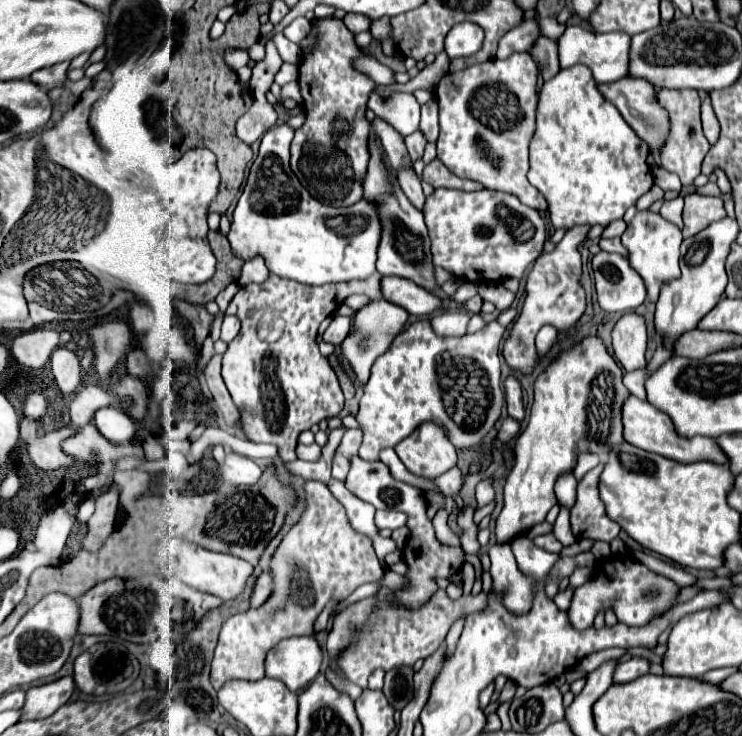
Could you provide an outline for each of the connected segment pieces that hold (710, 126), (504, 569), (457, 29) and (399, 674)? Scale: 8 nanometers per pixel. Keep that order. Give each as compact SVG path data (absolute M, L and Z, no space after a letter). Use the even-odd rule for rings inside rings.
M709 95L701 101L701 119L703 119L703 131L709 143L715 143L719 139L719 121L711 109L711 100Z
M493 545L489 549L491 557L491 575L493 575L493 589L503 593L503 605L521 615L531 609L533 601L533 587L531 579L527 579L519 569L517 561L511 553L509 545Z
M473 23L453 25L453 29L445 37L445 53L449 59L475 55L483 45L483 29Z
M397 667L385 673L383 695L395 711L401 711L413 697L413 667Z

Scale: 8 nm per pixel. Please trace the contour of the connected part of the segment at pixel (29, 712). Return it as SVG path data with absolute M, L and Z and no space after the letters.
M61 677L57 681L29 687L25 691L25 703L21 707L21 719L45 719L65 705L75 689L73 677Z

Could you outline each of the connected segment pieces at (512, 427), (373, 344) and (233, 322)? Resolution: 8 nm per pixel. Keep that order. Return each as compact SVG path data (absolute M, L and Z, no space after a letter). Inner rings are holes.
M507 417L507 419L503 419L503 423L501 423L499 431L497 431L497 439L507 443L507 441L515 439L519 435L519 431L521 431L521 425L517 421L513 421L511 417Z
M385 299L371 301L369 305L365 305L363 309L357 311L357 315L355 315L355 331L351 335L347 335L347 339L341 343L341 349L343 349L343 355L349 359L349 363L353 365L353 371L355 371L355 375L359 377L359 381L363 385L369 379L369 371L371 371L373 361L381 353L385 353L385 349L389 349L393 337L403 331L405 323L407 323L407 311L401 309L399 305L393 305L393 303L385 301Z
M225 315L223 325L221 325L219 339L225 341L225 343L229 343L237 333L239 333L239 319L237 317L231 317L231 315Z

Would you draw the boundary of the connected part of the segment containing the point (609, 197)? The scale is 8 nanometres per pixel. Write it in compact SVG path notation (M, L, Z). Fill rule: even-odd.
M585 65L561 69L557 77L543 83L537 103L535 133L529 145L527 179L547 199L547 217L553 229L567 231L575 225L607 227L611 221L623 219L625 211L633 207L653 185L651 171L645 163L647 153L649 147L633 133L633 129L629 129L621 113L617 113L617 107L601 97L597 83Z

